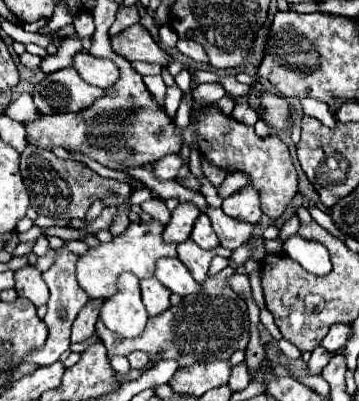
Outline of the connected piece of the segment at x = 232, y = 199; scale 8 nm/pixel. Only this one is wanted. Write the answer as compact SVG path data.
M246 185L246 187L238 189L236 193L232 193L230 197L226 197L222 203L222 209L230 217L250 221L250 223L258 223L262 217L260 195L252 185Z

